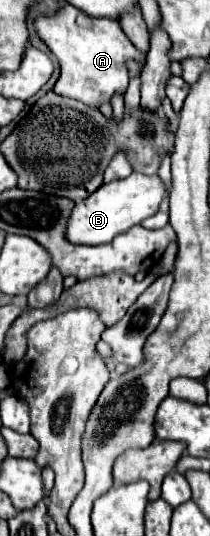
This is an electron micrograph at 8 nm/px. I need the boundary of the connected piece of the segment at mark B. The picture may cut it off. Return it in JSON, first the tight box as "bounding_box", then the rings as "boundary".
{"bounding_box":[66,173,166,245],"boundary":[[[132,173],[126,179],[104,183],[98,191],[94,191],[84,201],[76,203],[70,223],[66,229],[66,237],[78,245],[98,245],[110,243],[116,235],[126,233],[130,227],[140,225],[146,217],[152,217],[160,211],[160,203],[166,199],[166,185],[158,175],[142,175]]]}

